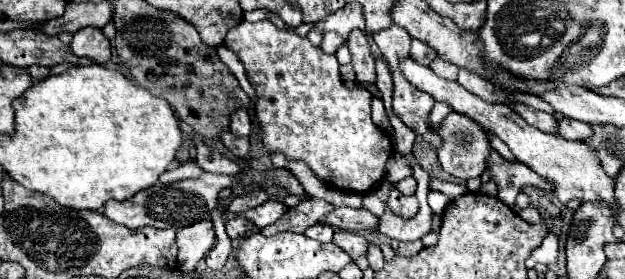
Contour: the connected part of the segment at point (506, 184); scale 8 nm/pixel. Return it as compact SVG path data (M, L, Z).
M492 151L490 161L488 161L488 169L492 171L492 179L498 183L498 199L504 201L508 207L514 207L516 195L522 191L522 187L532 185L538 187L546 193L554 191L554 183L548 179L542 179L540 175L536 175L530 167L522 165L522 163L508 163L504 161L496 151Z

